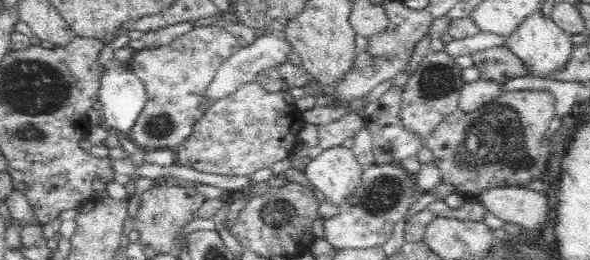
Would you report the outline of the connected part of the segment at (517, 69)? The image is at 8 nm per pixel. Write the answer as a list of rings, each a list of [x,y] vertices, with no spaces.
[[[493,45],[481,51],[473,51],[473,66],[479,70],[479,78],[485,82],[504,84],[509,79],[537,75],[506,45]]]

